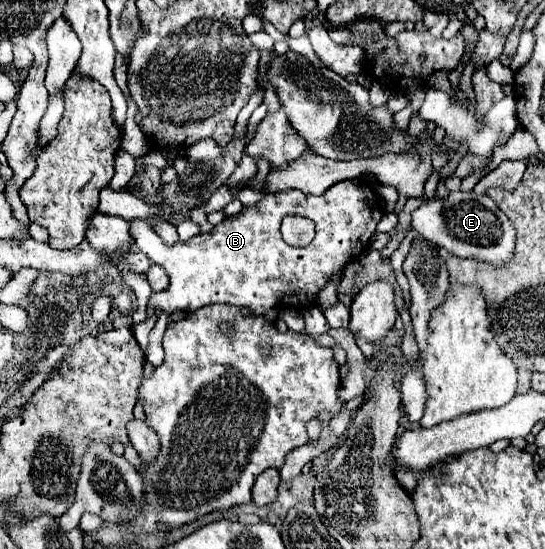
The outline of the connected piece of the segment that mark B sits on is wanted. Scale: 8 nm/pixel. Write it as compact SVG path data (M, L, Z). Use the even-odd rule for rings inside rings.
M362 177L362 179L346 179L342 183L336 183L320 197L304 195L302 191L280 191L280 193L268 193L264 199L252 207L244 207L242 213L234 217L226 217L220 225L216 225L210 233L200 233L188 241L178 241L176 245L168 247L162 243L162 239L154 233L154 229L144 219L130 221L132 237L136 239L136 247L156 265L160 265L170 279L170 285L166 291L156 291L150 297L148 309L154 311L186 311L194 313L204 305L210 303L230 303L236 307L250 307L256 315L266 315L270 309L280 307L296 307L306 309L316 303L316 295L326 287L330 279L340 279L342 269L346 263L350 263L358 253L364 253L370 245L372 235L376 233L378 221L384 217L382 213L382 201L374 187ZM284 215L302 215L316 223L316 237L310 245L298 249L288 243L284 243L280 235L280 223Z

